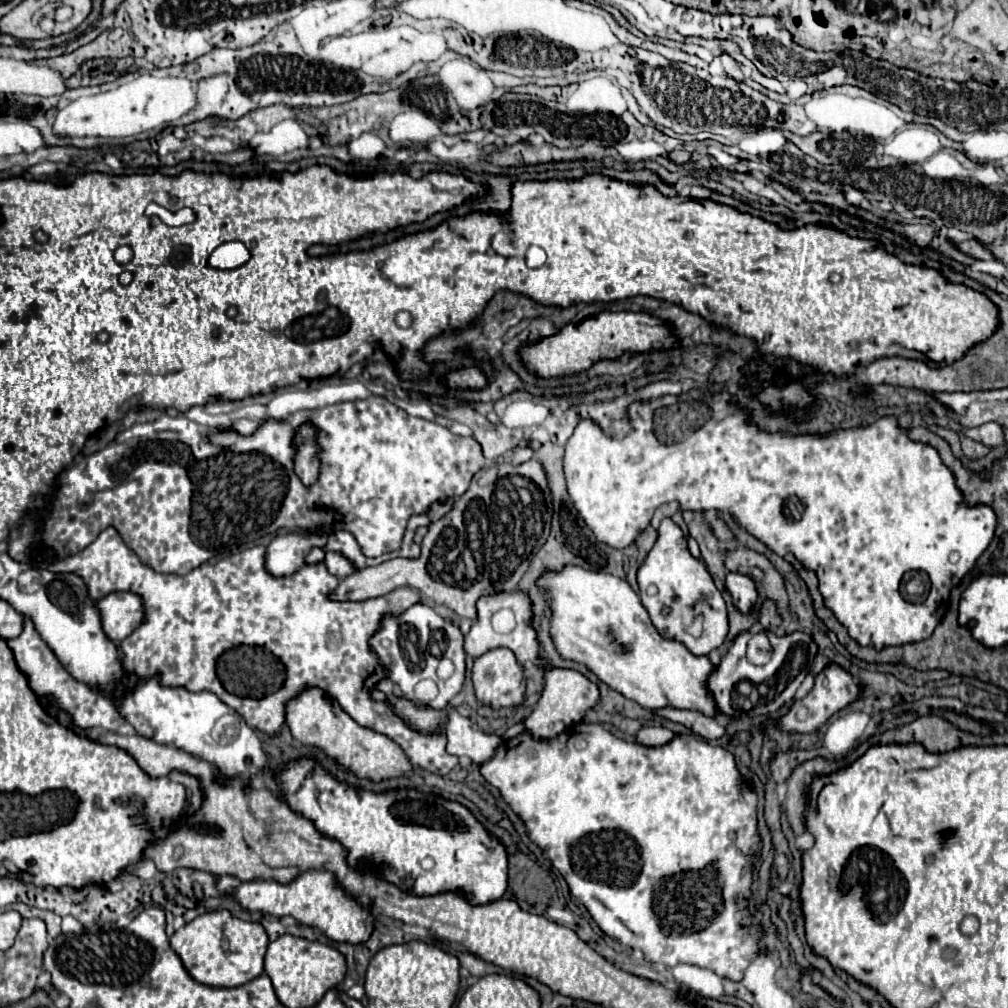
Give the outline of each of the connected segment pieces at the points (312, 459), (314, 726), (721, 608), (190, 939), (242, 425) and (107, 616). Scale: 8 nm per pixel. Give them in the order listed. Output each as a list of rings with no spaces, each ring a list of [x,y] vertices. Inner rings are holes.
[[[304,424],[300,426],[296,434],[296,456],[294,456],[294,470],[300,476],[300,480],[310,486],[318,478],[318,446],[314,442],[314,426]]]
[[[316,686],[304,688],[298,696],[286,702],[286,726],[290,728],[296,740],[300,740],[302,744],[322,748],[328,756],[336,758],[344,768],[352,770],[362,778],[384,780],[406,774],[410,770],[410,762],[396,742],[392,742],[380,732],[374,732],[354,722],[336,700],[322,694],[322,690]]]
[[[664,518],[660,522],[656,544],[648,552],[642,566],[638,568],[636,578],[638,578],[638,588],[640,588],[640,600],[642,600],[644,608],[648,610],[652,624],[664,638],[682,642],[696,656],[706,656],[706,654],[710,654],[710,650],[718,648],[724,642],[724,638],[728,634],[726,602],[724,602],[720,590],[716,588],[710,572],[706,570],[704,562],[694,558],[688,552],[686,536],[680,530],[680,526],[676,522],[672,522],[672,518]],[[650,584],[654,584],[658,588],[658,594],[654,594],[654,596],[646,594],[646,588]],[[664,608],[668,608],[668,614],[664,614]],[[698,616],[702,616],[702,634],[696,638],[696,636],[688,634],[686,628]]]
[[[214,910],[196,916],[192,922],[176,930],[170,938],[170,944],[196,982],[212,988],[234,988],[264,972],[268,934],[258,922],[240,920],[232,916],[230,910]]]
[[[242,418],[242,420],[236,420],[234,424],[228,424],[228,426],[218,426],[220,430],[224,430],[224,428],[232,428],[232,430],[238,430],[240,434],[252,434],[260,424],[262,424],[264,420],[258,420],[258,422],[254,422],[254,420],[246,420],[246,418]]]
[[[116,592],[98,600],[102,628],[112,642],[122,642],[144,622],[142,598],[134,592]]]

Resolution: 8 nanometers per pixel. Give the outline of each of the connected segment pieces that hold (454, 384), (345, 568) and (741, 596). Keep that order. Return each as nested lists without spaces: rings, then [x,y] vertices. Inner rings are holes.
[[[464,368],[458,372],[452,372],[446,376],[446,384],[450,388],[484,388],[488,384],[488,378],[478,368]]]
[[[326,552],[326,560],[324,560],[324,564],[328,566],[328,570],[334,574],[334,576],[338,576],[338,578],[346,578],[346,576],[350,576],[356,568],[354,568],[354,564],[346,558],[346,556],[342,556],[342,554],[338,554],[338,552]]]
[[[734,572],[726,574],[726,588],[732,594],[732,598],[742,614],[752,612],[754,606],[758,604],[758,590],[750,576],[734,574]]]

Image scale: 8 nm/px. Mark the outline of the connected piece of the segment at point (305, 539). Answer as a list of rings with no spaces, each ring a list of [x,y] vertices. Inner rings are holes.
[[[310,532],[308,536],[284,534],[276,536],[266,552],[266,570],[274,576],[290,576],[300,570],[306,562],[306,554],[312,546],[326,546],[328,534]]]

